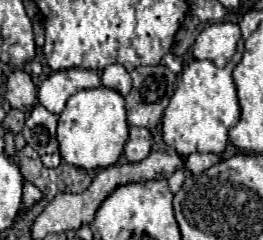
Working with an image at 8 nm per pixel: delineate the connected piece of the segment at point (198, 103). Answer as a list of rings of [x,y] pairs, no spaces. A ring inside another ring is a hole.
[[[244,38],[238,42],[236,54],[226,68],[216,68],[210,60],[192,60],[178,82],[178,88],[164,112],[162,138],[178,154],[188,156],[192,152],[222,154],[228,144],[228,128],[240,120],[240,108],[236,98],[236,86],[232,72],[244,52]]]

